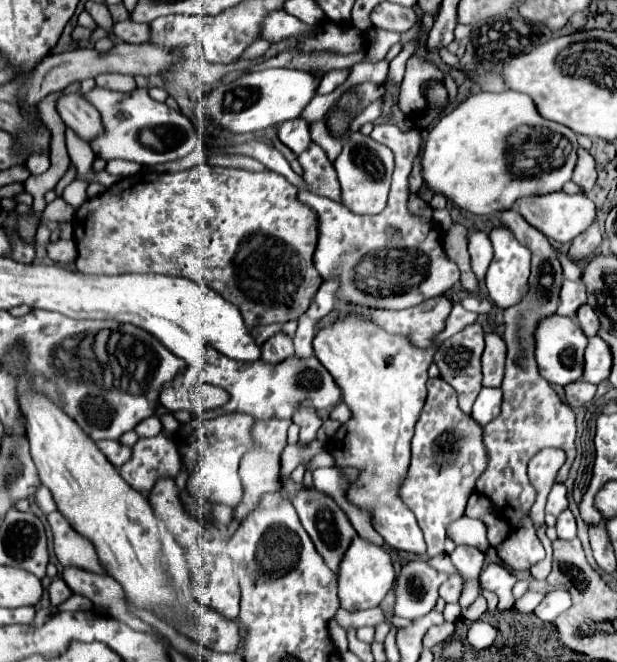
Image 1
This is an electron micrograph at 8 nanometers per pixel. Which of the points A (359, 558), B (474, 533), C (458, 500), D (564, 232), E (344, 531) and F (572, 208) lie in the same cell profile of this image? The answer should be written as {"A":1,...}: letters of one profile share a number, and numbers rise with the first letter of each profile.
{"A":1,"B":2,"C":3,"D":4,"E":5,"F":4}

